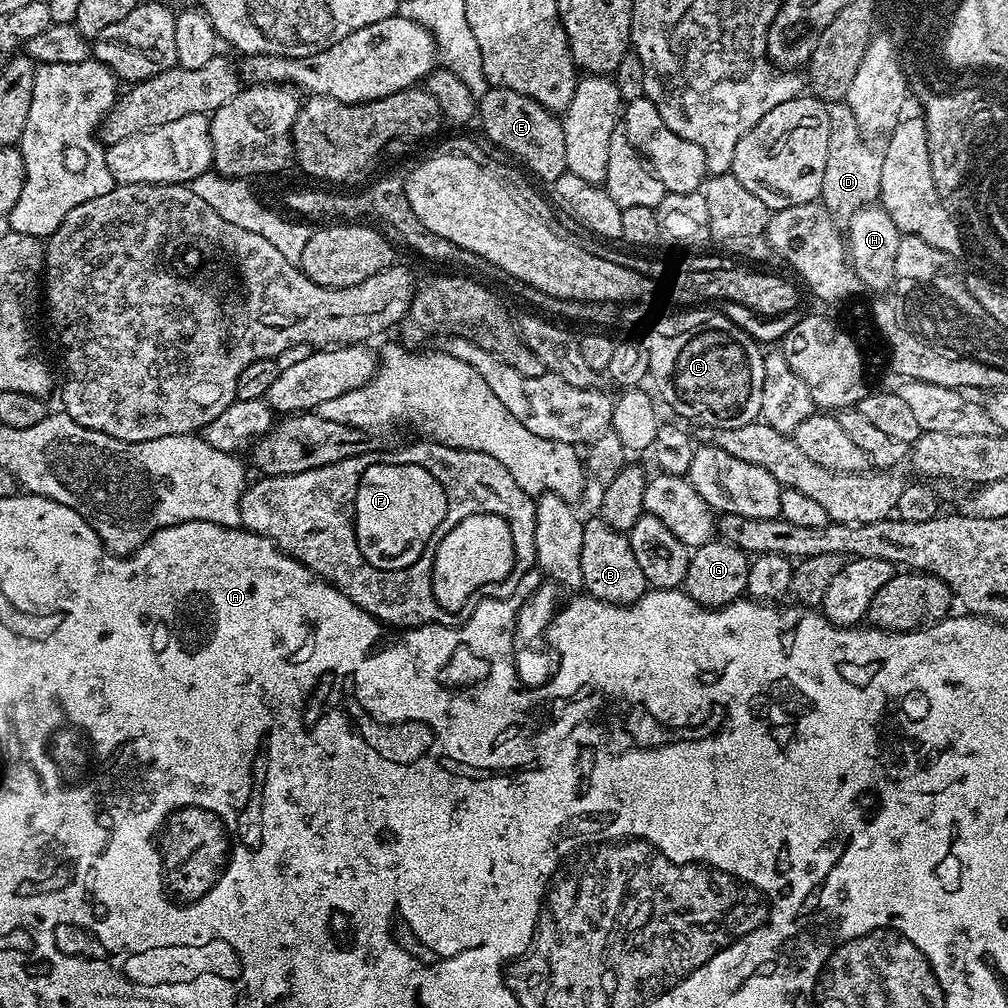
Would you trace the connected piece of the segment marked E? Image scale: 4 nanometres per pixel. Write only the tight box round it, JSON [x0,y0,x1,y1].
[478,86,566,182]

